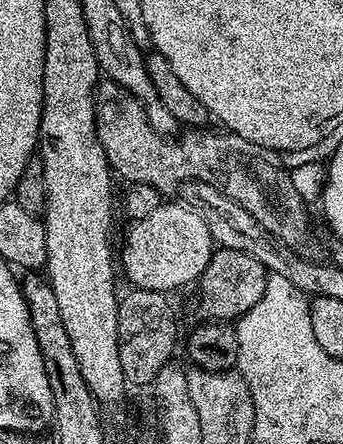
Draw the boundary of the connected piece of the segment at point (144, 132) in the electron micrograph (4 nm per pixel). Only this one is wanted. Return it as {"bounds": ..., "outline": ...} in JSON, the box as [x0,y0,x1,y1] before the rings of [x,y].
{"bounds":[96,80,309,248],"outline":[[[109,80],[101,81],[96,87],[96,131],[113,175],[120,177],[121,174],[125,183],[150,184],[161,196],[175,195],[186,182],[205,182],[246,208],[246,212],[250,212],[250,216],[254,216],[254,220],[258,220],[258,224],[262,224],[262,228],[266,228],[266,232],[273,238],[280,239],[289,248],[300,248],[308,238],[309,207],[306,199],[294,192],[289,167],[284,167],[284,162],[280,159],[283,157],[270,148],[262,148],[250,144],[250,140],[242,140],[242,136],[216,130],[188,130],[184,138],[180,139],[162,135],[147,122],[143,104],[126,88]]]}

